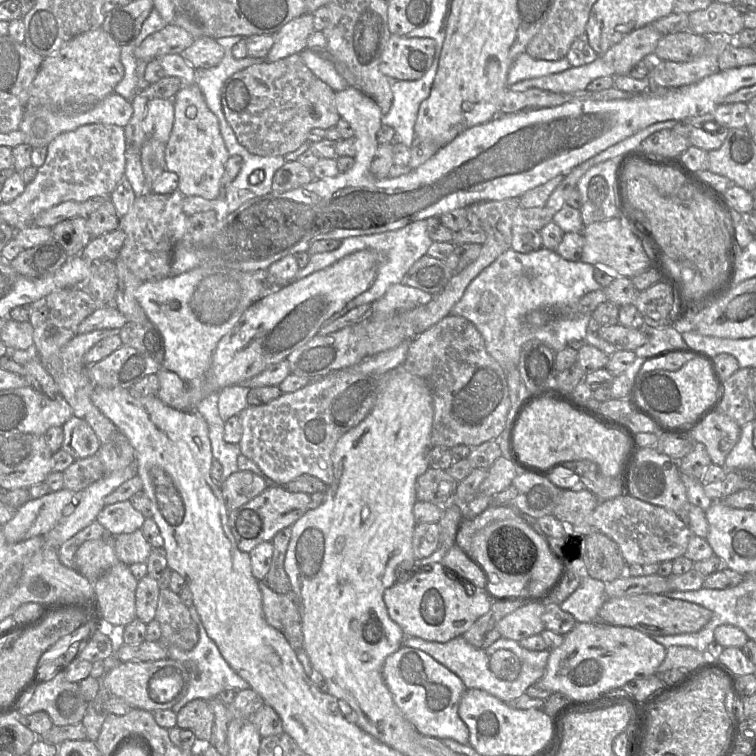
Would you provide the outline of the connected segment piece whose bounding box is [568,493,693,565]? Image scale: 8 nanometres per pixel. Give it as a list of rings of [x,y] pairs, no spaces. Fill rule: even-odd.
[[[627,493],[600,501],[590,515],[568,527],[570,536],[586,537],[594,533],[608,536],[619,546],[627,565],[673,561],[685,554],[689,539],[693,535],[672,510],[644,502]]]

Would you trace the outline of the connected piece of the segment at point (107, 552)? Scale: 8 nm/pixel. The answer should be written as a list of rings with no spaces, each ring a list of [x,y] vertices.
[[[114,537],[110,542],[88,540],[75,554],[75,568],[90,582],[95,582],[105,571],[118,563],[114,549]]]

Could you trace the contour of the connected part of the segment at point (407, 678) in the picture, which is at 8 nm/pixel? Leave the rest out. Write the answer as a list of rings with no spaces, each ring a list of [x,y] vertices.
[[[402,645],[386,658],[382,675],[394,703],[418,732],[469,744],[469,729],[458,715],[459,702],[466,687],[456,674],[427,653]]]

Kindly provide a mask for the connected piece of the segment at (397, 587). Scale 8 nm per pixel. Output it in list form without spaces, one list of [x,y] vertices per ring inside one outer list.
[[[442,563],[428,566],[417,570],[409,580],[405,579],[405,575],[397,573],[397,582],[384,591],[383,600],[390,618],[400,626],[405,636],[445,643],[462,636],[478,618],[490,610],[492,602],[486,589],[476,586],[474,594],[468,595],[455,575],[445,574]]]

